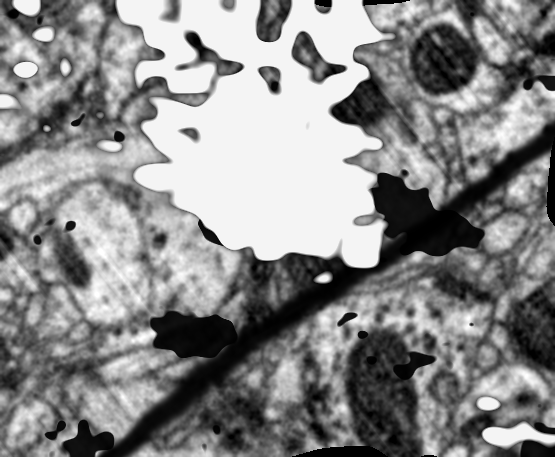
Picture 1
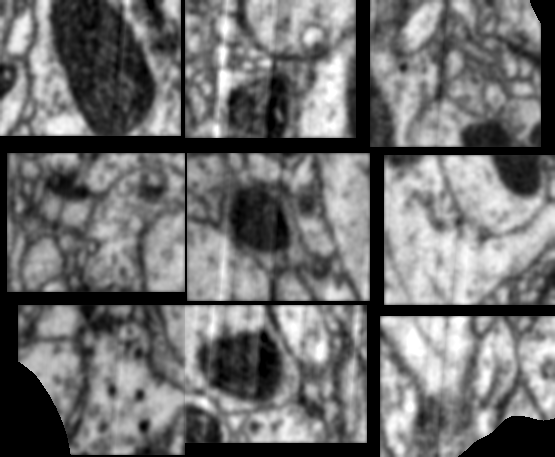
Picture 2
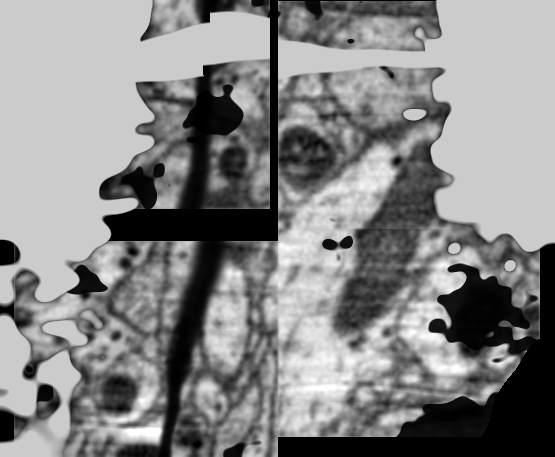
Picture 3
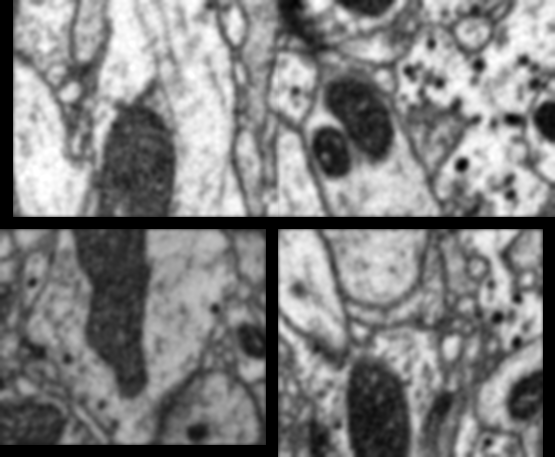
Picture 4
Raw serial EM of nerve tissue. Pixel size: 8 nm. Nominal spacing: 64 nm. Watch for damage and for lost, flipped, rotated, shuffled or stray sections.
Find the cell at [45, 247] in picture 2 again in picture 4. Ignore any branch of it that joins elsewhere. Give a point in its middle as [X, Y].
[527, 252]

